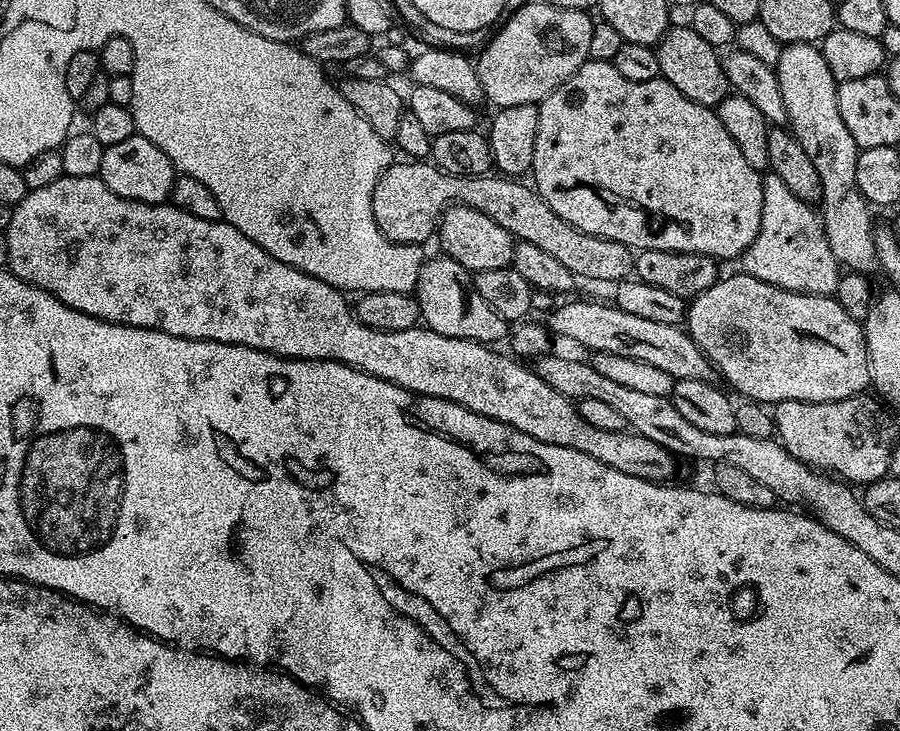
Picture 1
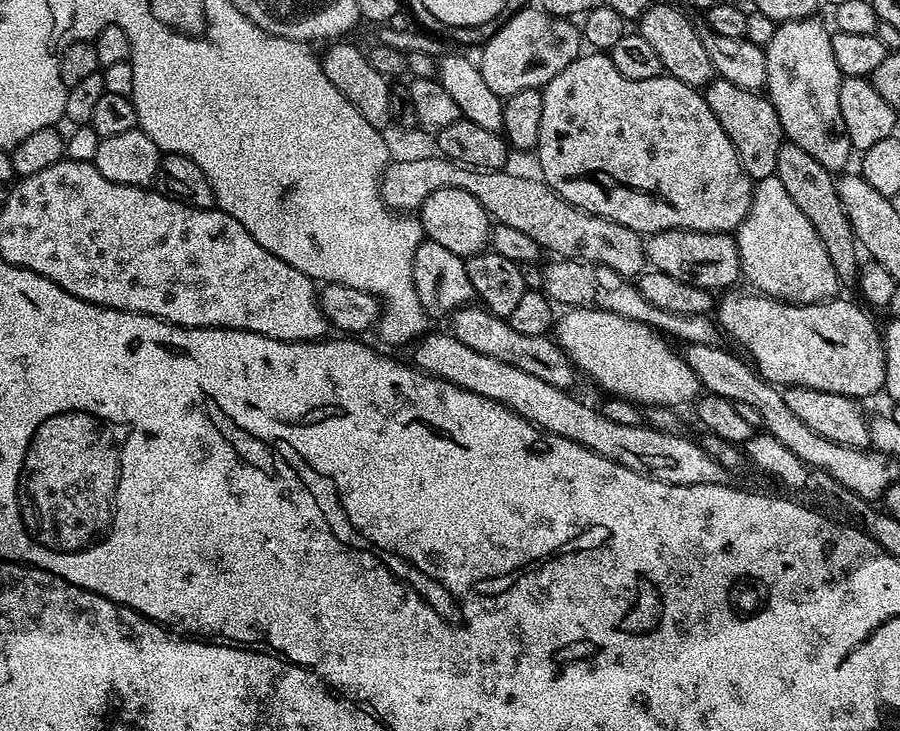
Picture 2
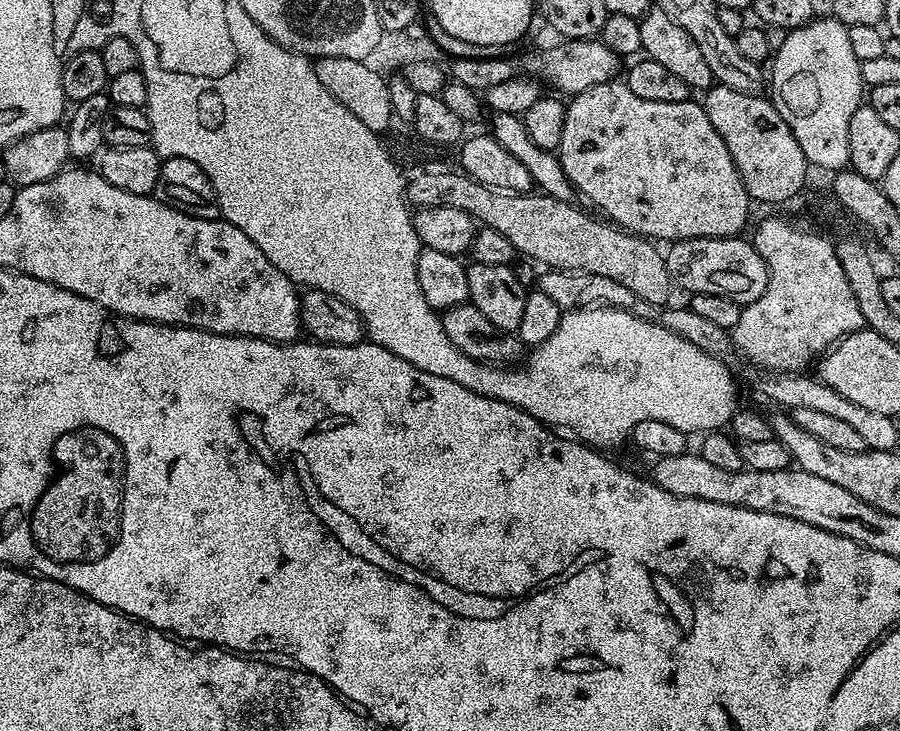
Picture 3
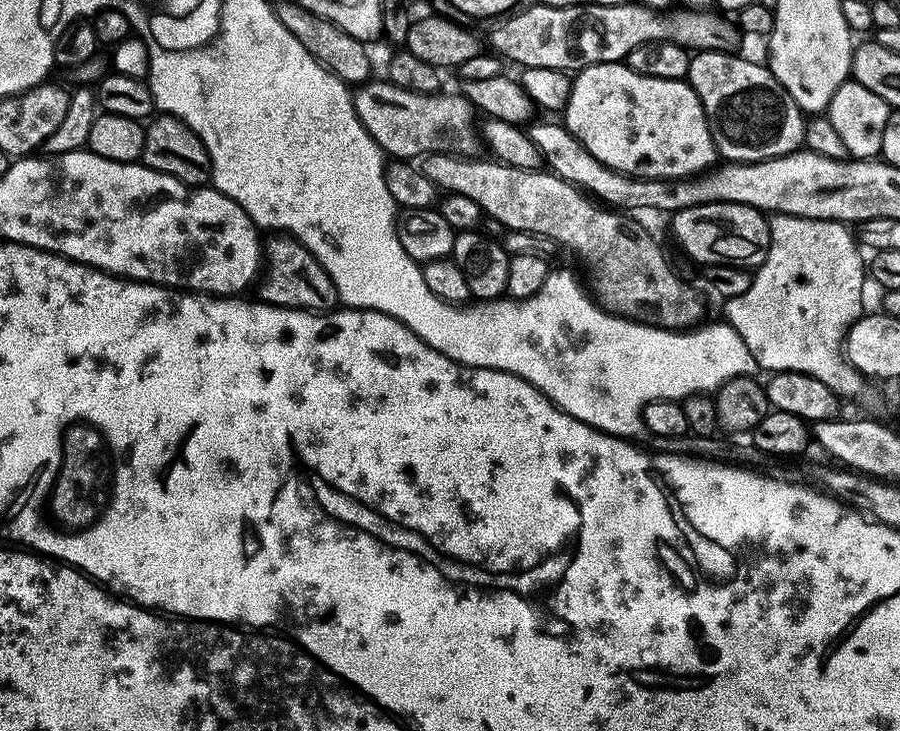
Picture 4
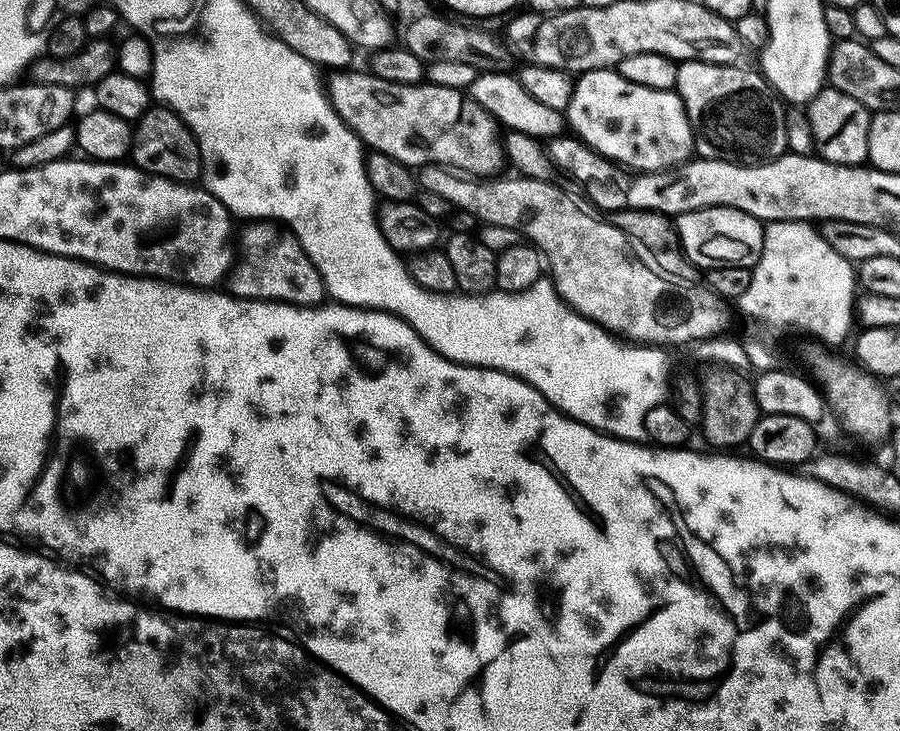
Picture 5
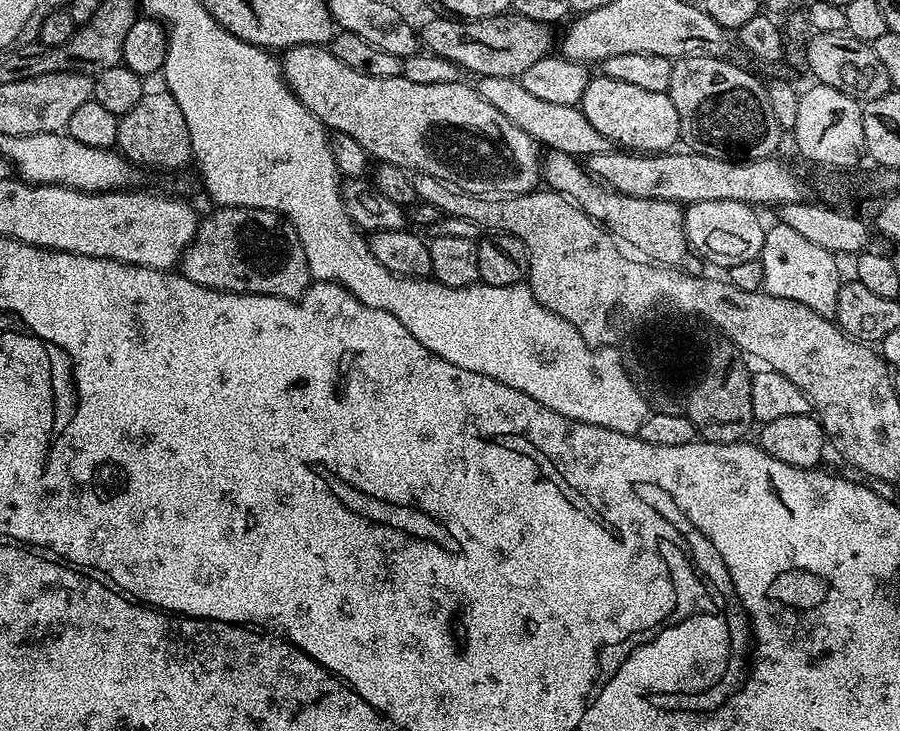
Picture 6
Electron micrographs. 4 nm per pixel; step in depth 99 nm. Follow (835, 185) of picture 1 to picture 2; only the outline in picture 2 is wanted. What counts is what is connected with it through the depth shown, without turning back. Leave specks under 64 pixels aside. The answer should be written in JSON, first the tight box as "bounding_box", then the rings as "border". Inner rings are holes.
{"bounding_box":[765,18,854,173],"border":[[[820,18],[795,20],[779,25],[774,38],[770,38],[766,46],[765,58],[768,71],[766,95],[776,108],[785,137],[791,143],[802,146],[802,150],[806,150],[810,158],[826,166],[828,172],[843,173],[849,167],[847,166],[848,155],[853,155],[854,149],[846,134],[846,126],[842,122],[842,110],[840,109],[842,77],[838,70],[838,62],[834,62],[834,46],[829,25],[827,28]]]}

